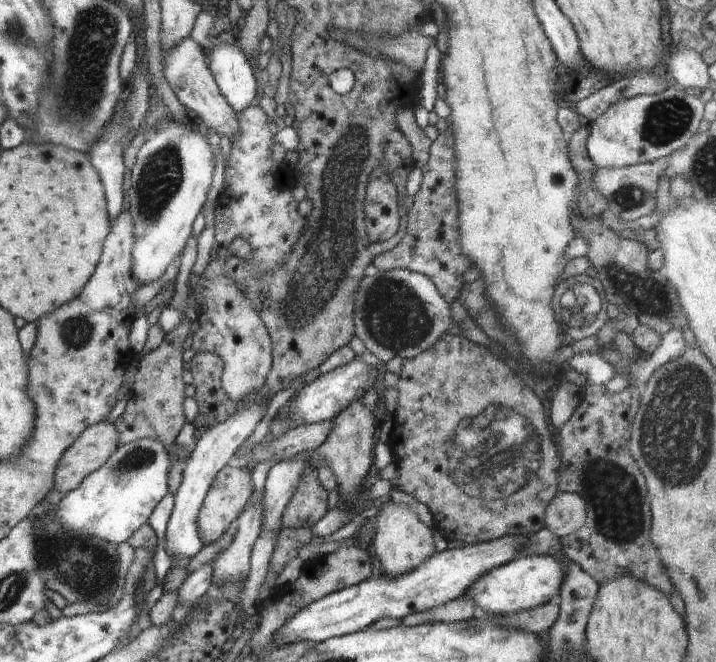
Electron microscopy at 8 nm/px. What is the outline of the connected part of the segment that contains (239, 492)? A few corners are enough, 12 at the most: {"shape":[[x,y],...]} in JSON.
{"shape":[[228,464],[200,506],[202,542],[222,538],[253,494],[250,470]]}

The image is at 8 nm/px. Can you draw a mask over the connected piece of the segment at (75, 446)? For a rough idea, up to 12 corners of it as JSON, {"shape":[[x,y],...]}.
{"shape":[[90,425],[58,459],[58,495],[78,488],[117,449],[117,428]]}

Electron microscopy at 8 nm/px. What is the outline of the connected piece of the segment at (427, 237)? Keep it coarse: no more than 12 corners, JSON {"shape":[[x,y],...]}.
{"shape":[[454,132],[431,144],[403,239],[371,264],[432,280],[447,303],[472,266],[458,236]]}

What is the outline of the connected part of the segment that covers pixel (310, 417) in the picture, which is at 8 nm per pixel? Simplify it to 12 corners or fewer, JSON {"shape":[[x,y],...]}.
{"shape":[[356,357],[318,376],[284,414],[297,425],[332,420],[370,388],[374,366]]}

